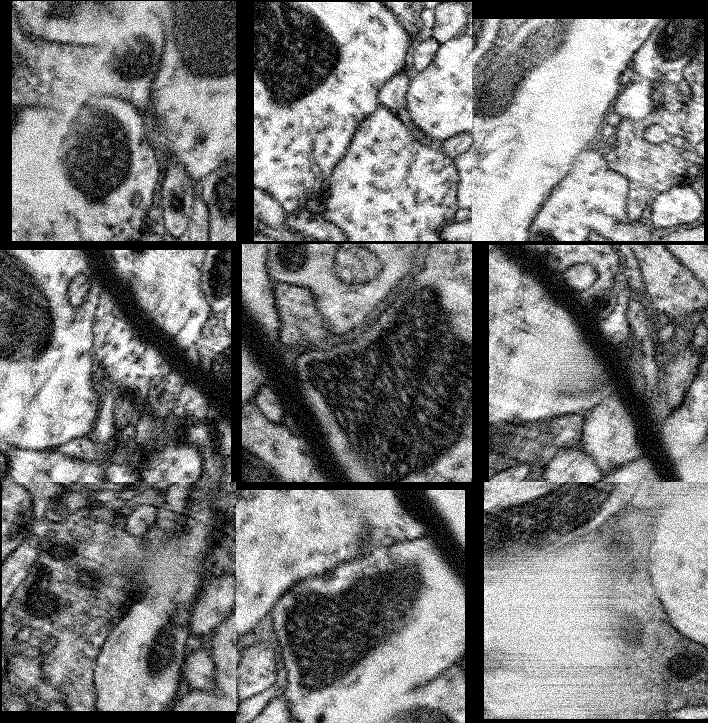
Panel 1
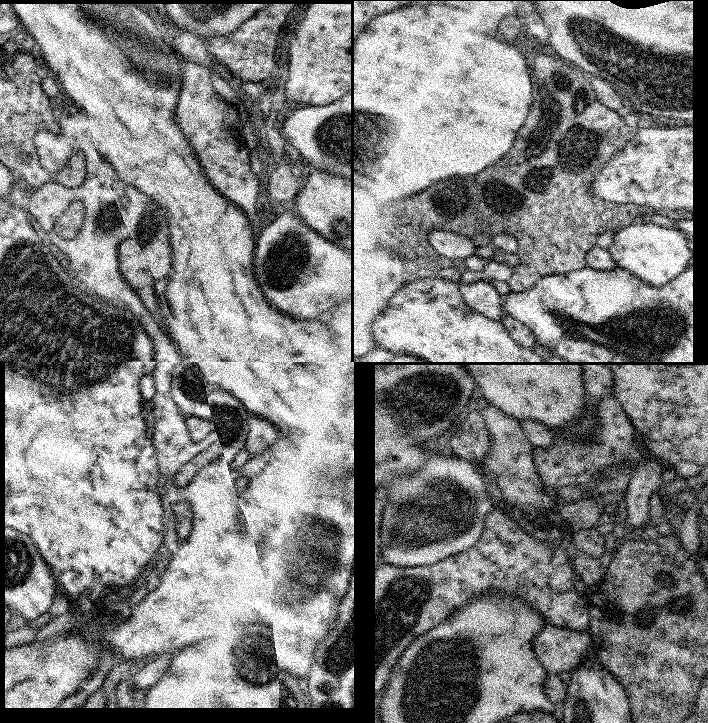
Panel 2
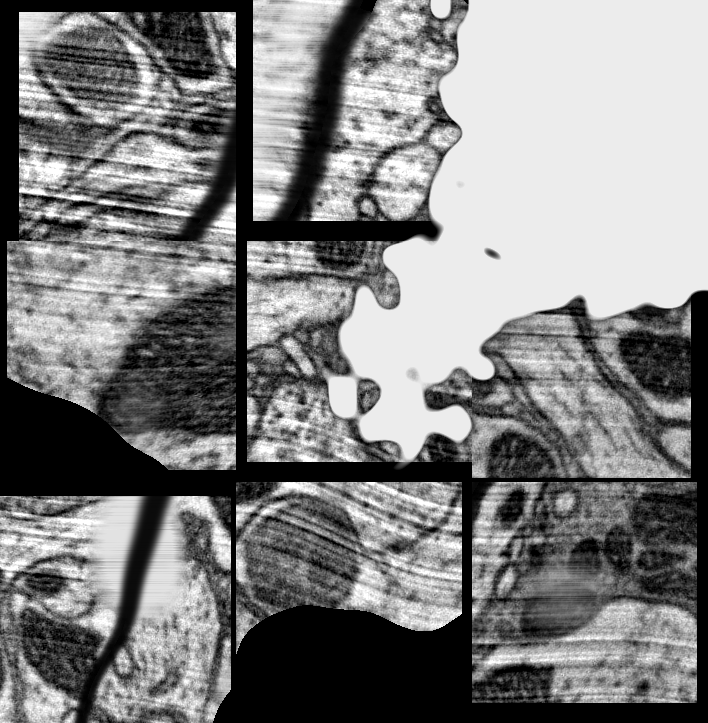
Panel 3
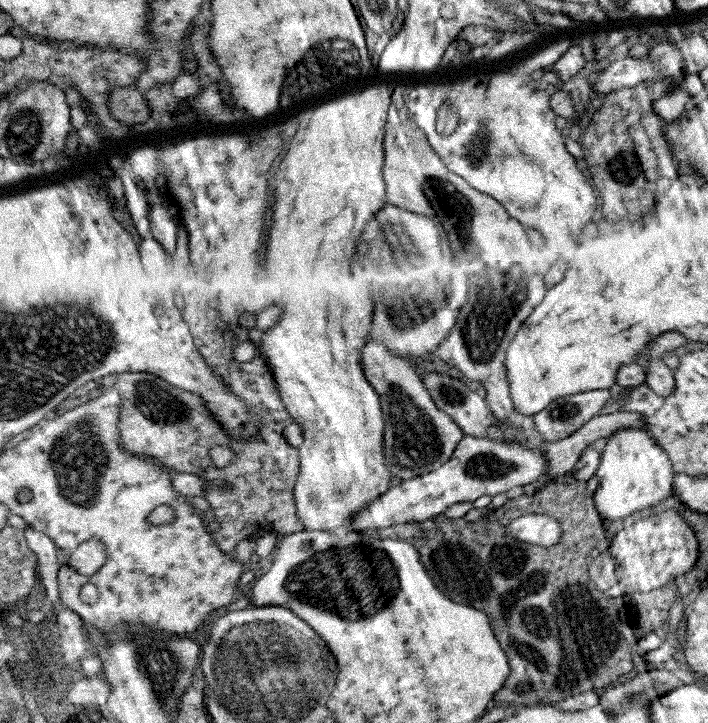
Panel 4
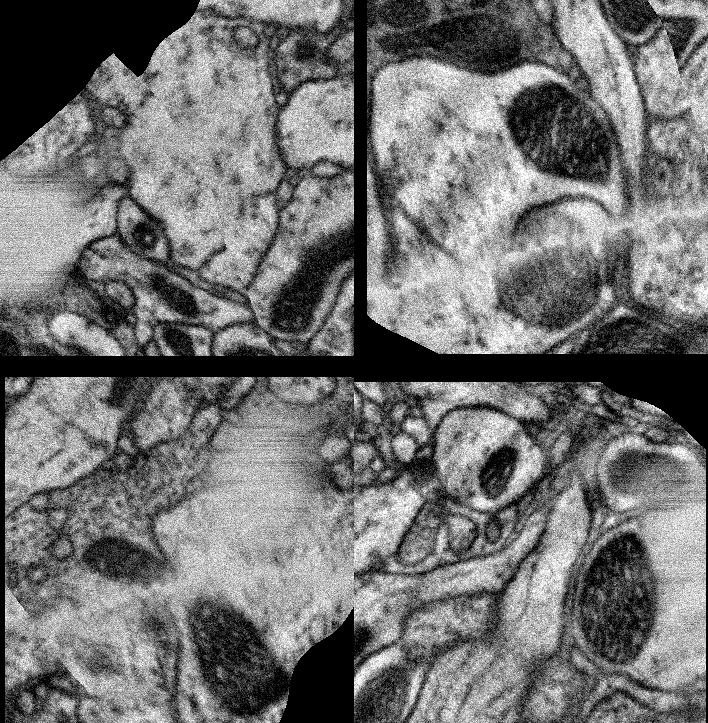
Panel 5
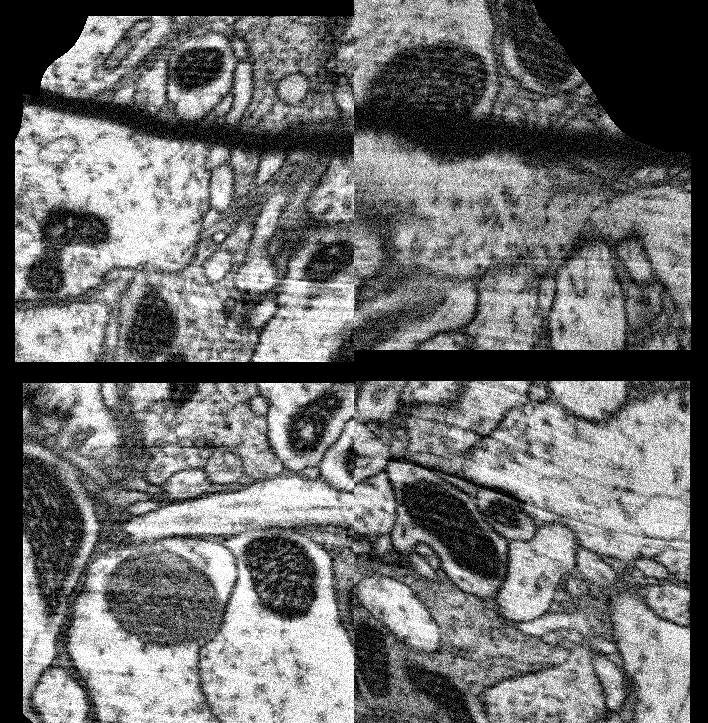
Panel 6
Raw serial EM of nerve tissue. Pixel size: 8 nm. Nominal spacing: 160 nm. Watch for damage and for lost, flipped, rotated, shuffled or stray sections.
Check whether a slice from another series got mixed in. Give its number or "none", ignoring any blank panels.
none

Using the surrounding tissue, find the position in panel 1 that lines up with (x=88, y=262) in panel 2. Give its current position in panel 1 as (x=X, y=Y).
(x=348, y=301)

